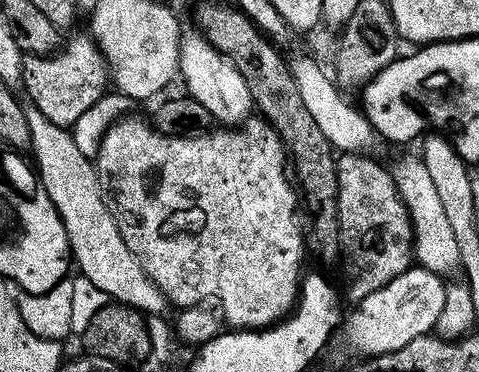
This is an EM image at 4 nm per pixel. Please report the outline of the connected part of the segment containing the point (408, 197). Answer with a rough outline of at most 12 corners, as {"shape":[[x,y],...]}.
{"shape":[[419,156],[390,172],[412,219],[419,268],[460,269],[442,198]]}

